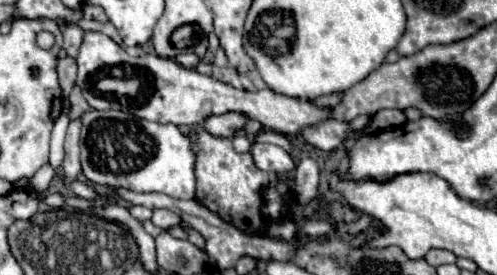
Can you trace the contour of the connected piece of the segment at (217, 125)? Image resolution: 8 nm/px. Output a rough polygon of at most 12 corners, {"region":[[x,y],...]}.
{"region":[[235,112],[209,116],[203,128],[213,136],[233,138],[245,116]]}

